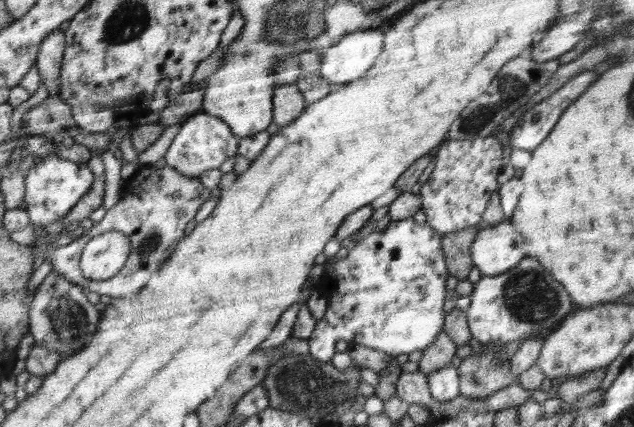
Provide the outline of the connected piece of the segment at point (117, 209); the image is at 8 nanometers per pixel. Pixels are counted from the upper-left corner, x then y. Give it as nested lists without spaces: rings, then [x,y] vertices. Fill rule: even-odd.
[[[169,165],[156,169],[153,166],[140,166],[135,174],[123,181],[122,195],[119,202],[113,208],[106,209],[106,214],[100,222],[85,230],[82,237],[75,238],[70,244],[52,247],[50,244],[39,245],[33,241],[27,246],[33,251],[34,258],[39,254],[45,254],[45,260],[51,262],[57,272],[67,280],[74,281],[88,291],[97,292],[111,298],[132,297],[145,288],[154,272],[162,266],[171,252],[175,250],[177,242],[185,236],[185,226],[201,204],[209,198],[207,187],[201,186],[202,181],[197,177],[185,176],[178,169]],[[117,230],[127,235],[130,242],[131,256],[127,257],[125,266],[107,280],[89,280],[82,275],[79,263],[84,246],[95,236],[104,232]]]

